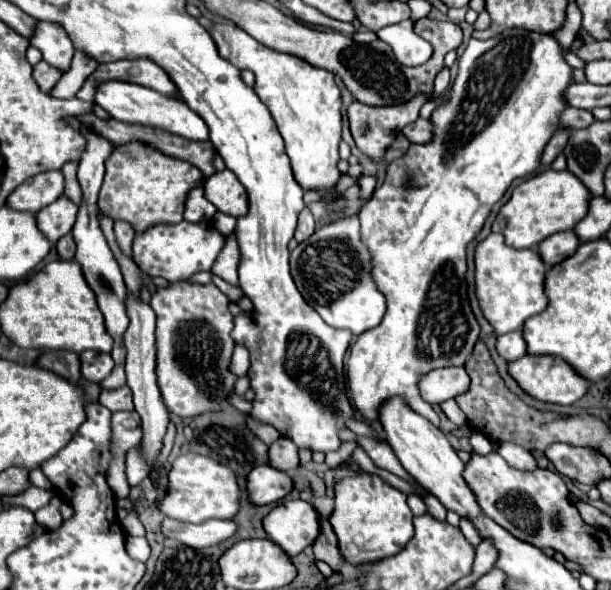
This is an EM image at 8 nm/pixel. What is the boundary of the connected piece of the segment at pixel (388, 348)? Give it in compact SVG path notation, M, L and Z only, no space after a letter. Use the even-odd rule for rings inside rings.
M507 29L501 35L495 35L495 37L487 39L487 41L471 39L467 49L459 57L457 65L459 65L457 77L455 77L455 81L453 81L453 85L449 89L447 103L439 105L431 115L431 125L433 125L431 141L421 143L421 145L411 145L403 157L393 159L389 163L389 167L387 167L385 183L373 193L369 203L365 207L361 207L361 211L359 211L361 239L363 239L363 245L369 249L369 255L371 255L371 279L375 281L377 289L383 291L383 295L387 299L387 311L385 311L383 321L377 327L373 327L373 329L369 329L369 331L365 331L365 333L361 333L357 337L355 345L351 347L351 355L347 359L347 379L349 379L349 391L353 395L355 409L361 411L371 421L377 421L379 401L385 401L385 399L389 399L393 395L401 395L401 397L407 399L411 409L415 409L419 415L423 415L425 419L429 419L433 425L439 427L439 415L433 411L432 405L421 398L419 391L417 391L417 381L427 371L433 371L437 367L465 365L465 361L471 355L473 345L475 345L475 341L479 337L479 325L477 325L477 321L473 317L473 311L469 307L467 285L465 285L465 271L467 271L465 249L467 249L467 243L471 239L475 239L475 235L481 231L491 207L503 197L503 193L509 189L511 181L535 173L535 169L541 165L543 149L549 143L549 139L553 137L553 133L557 131L559 121L561 121L561 113L569 105L567 99L565 99L565 91L573 83L573 69L565 61L565 49L559 45L559 41L551 33L531 33L531 31L523 31L523 29Z

